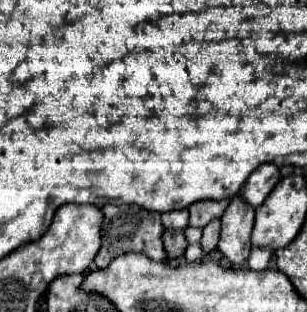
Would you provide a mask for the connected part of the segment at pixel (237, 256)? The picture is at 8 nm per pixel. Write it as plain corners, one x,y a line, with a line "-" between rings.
240,195
232,197
224,217
218,249
236,267
244,267
250,255
250,233
254,225
254,209
242,201

